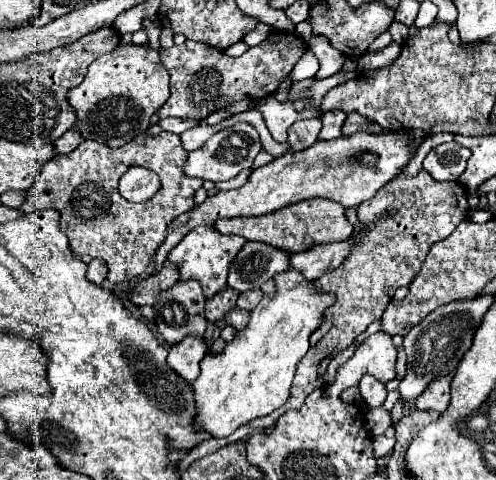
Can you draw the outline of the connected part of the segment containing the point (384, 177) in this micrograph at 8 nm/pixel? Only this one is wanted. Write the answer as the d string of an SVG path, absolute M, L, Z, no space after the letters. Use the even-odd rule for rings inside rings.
M415 131L415 145L407 143L407 135L403 133L355 133L353 137L337 137L331 141L317 141L317 145L311 145L303 151L289 151L281 157L275 157L271 163L255 169L247 183L233 191L219 191L215 197L207 197L201 205L193 207L191 211L179 215L175 221L171 221L171 227L167 227L167 237L163 245L159 245L159 251L155 251L155 271L161 269L161 265L167 261L169 251L197 225L215 225L219 219L231 219L231 217L257 217L267 215L277 209L283 209L287 205L307 201L307 199L331 199L345 209L357 207L359 203L375 197L375 193L391 181L401 167L407 165L413 151L419 147L419 141L423 141L425 133ZM361 151L373 151L379 155L377 169L371 171L365 165L355 161L355 153Z

